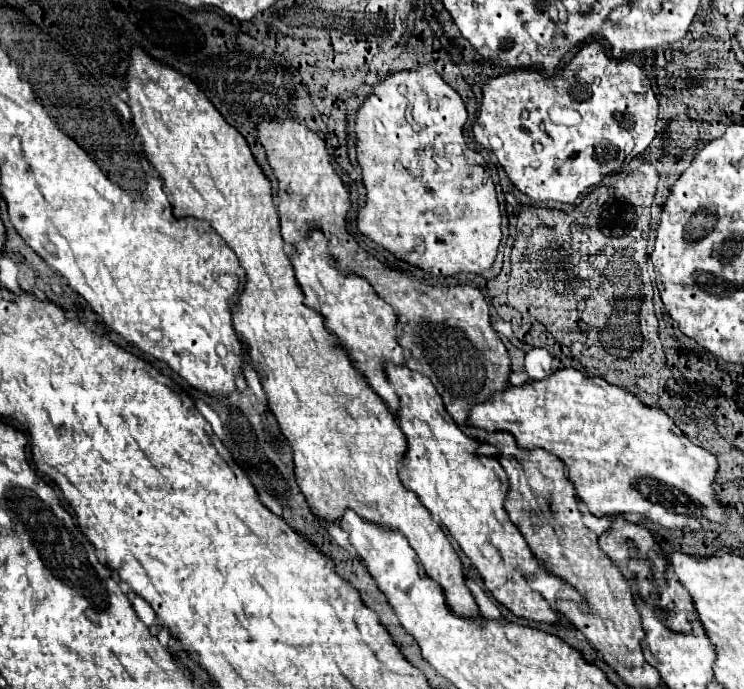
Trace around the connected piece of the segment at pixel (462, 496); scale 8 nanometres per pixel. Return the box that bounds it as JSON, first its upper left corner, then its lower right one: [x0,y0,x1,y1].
[384,364,560,624]

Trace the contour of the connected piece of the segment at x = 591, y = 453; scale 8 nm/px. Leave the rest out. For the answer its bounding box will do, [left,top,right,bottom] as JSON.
[466,368,726,528]

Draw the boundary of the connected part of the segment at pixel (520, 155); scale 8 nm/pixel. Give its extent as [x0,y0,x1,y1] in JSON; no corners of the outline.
[472,42,658,204]

